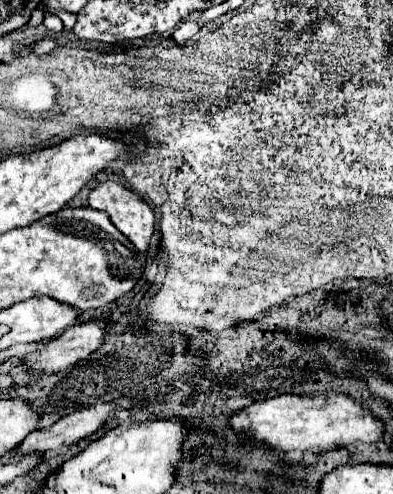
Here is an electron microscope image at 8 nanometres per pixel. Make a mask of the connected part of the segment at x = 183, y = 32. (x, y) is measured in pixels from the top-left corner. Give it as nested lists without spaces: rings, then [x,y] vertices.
[[[185,21],[185,23],[181,23],[181,25],[175,29],[173,39],[175,39],[177,43],[185,43],[185,41],[189,41],[197,31],[199,31],[197,21]]]

